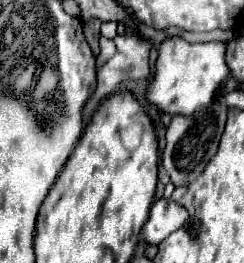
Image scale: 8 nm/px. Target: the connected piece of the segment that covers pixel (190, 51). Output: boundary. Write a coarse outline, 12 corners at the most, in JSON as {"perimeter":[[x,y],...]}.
{"perimeter":[[166,39],[146,99],[192,115],[228,77],[224,43]]}

